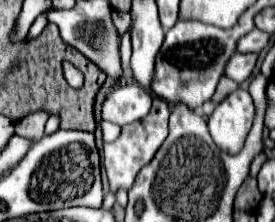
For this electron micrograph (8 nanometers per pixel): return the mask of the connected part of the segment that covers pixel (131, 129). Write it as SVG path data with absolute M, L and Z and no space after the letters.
M153 96L153 106L149 114L143 120L137 120L133 124L127 124L121 128L121 134L115 142L103 144L103 168L107 172L109 190L117 194L117 190L127 190L133 186L139 170L149 164L157 152L157 148L167 138L167 120L169 120L169 104L161 100L159 96Z

